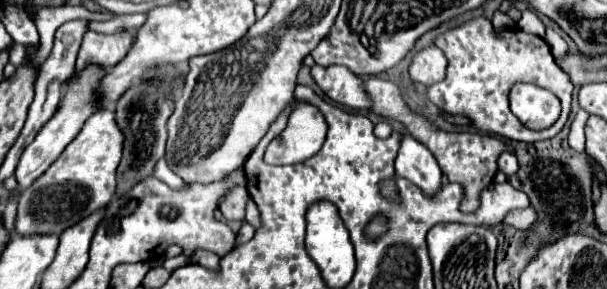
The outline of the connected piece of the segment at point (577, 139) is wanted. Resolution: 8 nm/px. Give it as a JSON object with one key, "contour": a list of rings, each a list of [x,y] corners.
{"contour":[[[580,110],[572,122],[572,128],[570,128],[570,134],[568,134],[568,142],[570,146],[576,150],[576,152],[584,152],[584,126],[586,126],[586,120],[588,120],[588,112],[586,110]]]}

